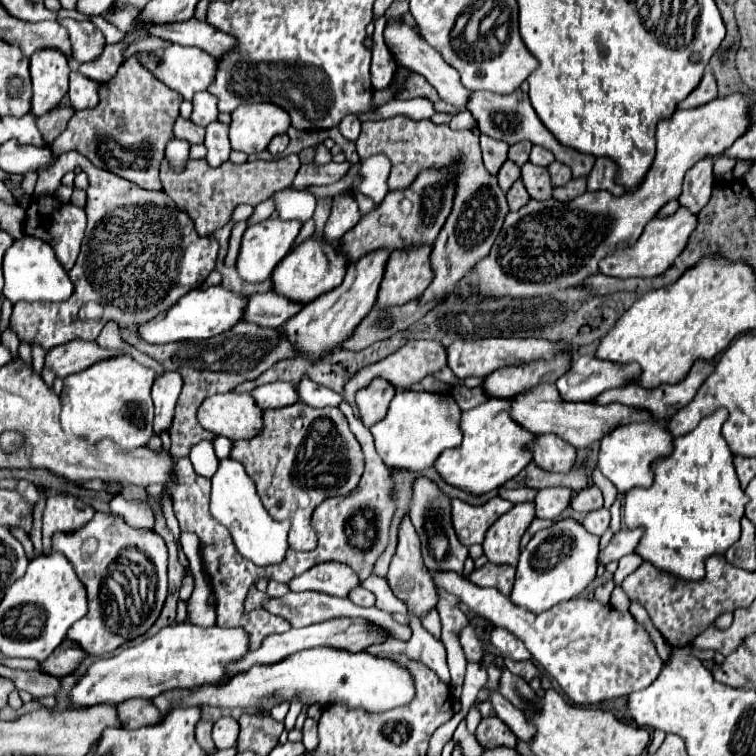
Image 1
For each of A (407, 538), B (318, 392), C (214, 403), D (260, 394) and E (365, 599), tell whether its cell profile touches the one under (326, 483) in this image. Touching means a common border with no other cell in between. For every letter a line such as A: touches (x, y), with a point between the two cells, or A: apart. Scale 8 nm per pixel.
A: apart
B: touches (317, 407)
C: touches (257, 434)
D: touches (282, 406)
E: apart

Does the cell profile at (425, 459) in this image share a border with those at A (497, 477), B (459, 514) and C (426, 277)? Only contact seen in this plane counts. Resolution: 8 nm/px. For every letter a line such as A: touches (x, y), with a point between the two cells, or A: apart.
A: touches (456, 447)
B: apart
C: apart

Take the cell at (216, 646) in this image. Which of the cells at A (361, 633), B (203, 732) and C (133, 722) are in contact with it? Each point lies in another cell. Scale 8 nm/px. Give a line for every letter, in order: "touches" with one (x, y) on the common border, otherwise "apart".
A: touches (232, 662)
B: apart
C: touches (134, 698)

